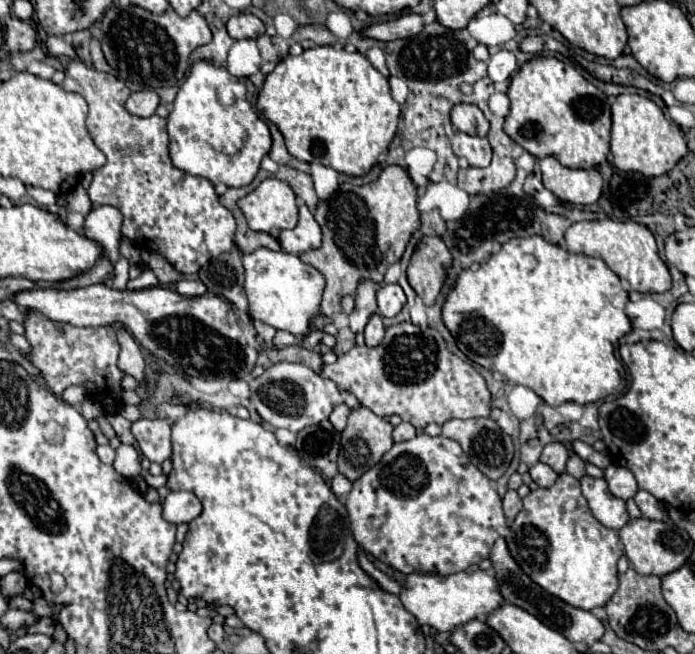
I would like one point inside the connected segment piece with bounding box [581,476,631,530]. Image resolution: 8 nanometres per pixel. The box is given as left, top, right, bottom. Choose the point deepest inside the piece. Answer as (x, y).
(610, 511)

